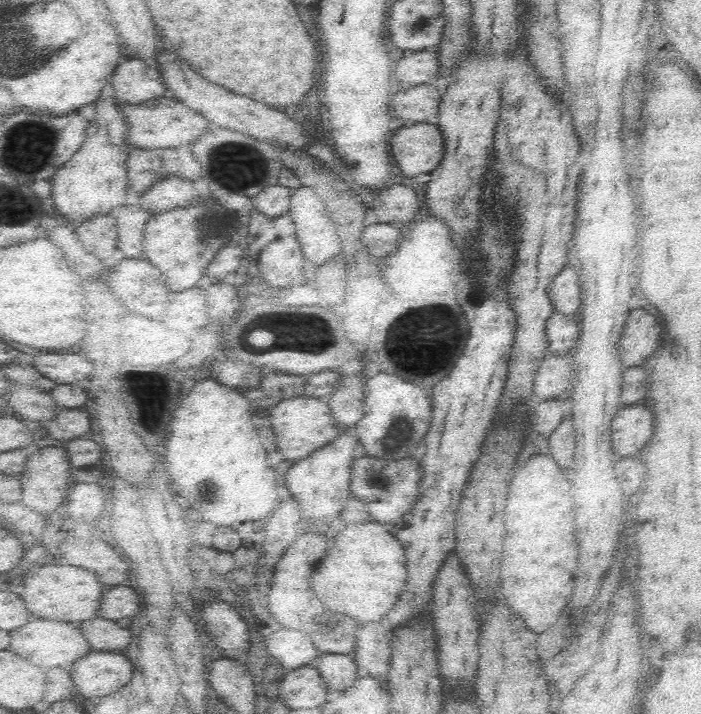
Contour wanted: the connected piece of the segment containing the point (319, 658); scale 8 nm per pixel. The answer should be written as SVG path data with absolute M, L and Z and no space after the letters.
M319 653L315 656L313 666L327 684L330 694L348 688L358 676L352 654Z

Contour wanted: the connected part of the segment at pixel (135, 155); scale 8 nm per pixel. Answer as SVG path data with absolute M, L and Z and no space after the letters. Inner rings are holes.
M144 148L130 149L127 158L129 200L135 201L146 194L158 180L167 176L163 170L158 150Z

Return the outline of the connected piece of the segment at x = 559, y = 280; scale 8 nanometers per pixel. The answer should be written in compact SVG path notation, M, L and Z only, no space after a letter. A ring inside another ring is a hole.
M571 261L562 268L549 287L554 313L576 315L580 304L578 267Z

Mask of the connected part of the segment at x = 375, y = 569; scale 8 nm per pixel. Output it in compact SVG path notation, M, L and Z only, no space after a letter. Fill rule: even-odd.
M349 504L349 510L342 524L350 522L352 518L362 518L364 524L350 524L342 532L338 532L322 558L318 558L312 574L310 574L310 590L314 596L330 610L348 614L350 618L358 622L372 622L380 620L388 608L396 602L400 590L406 582L406 550L398 544L398 540L384 530L380 524L372 524L365 517L365 511L361 505ZM390 544L390 546L380 546Z

